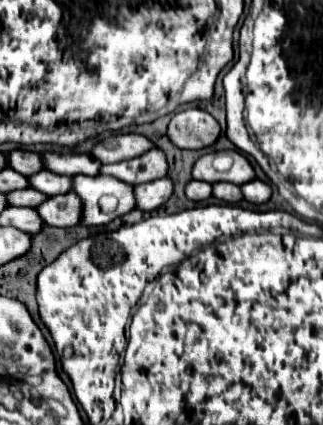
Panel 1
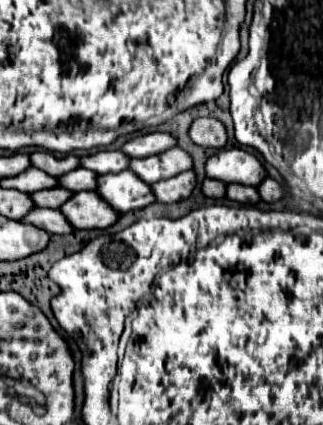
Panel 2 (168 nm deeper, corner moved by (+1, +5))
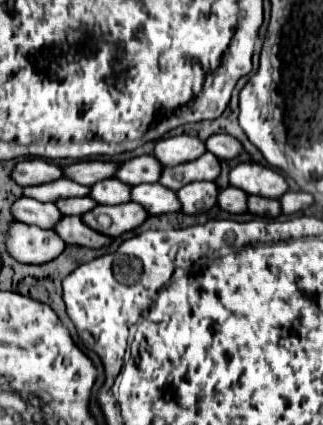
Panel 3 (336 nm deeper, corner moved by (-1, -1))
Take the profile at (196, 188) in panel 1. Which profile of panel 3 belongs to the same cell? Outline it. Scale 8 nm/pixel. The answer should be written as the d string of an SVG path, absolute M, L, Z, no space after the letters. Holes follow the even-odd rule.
M233 186L221 190L219 196L217 196L219 208L225 210L225 212L231 212L231 214L245 212L247 210L245 202L247 202L247 194L243 190L239 190L239 188L233 188Z

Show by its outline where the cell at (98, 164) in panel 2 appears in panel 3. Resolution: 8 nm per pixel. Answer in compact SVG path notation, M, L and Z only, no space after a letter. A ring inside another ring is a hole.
M137 156L131 160L119 162L115 178L129 186L135 186L143 182L157 182L159 174L161 174L161 164L153 156Z

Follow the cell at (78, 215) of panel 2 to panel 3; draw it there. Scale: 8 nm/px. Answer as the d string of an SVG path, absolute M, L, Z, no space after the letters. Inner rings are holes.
M127 202L119 206L95 206L93 210L85 212L85 216L81 216L81 220L89 228L111 238L121 236L131 228L137 228L145 218L147 218L145 208L141 208L135 202Z

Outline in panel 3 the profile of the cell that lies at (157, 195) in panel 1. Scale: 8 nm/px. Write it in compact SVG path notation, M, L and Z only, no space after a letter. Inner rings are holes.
M191 182L175 192L181 202L181 212L195 214L205 212L217 202L215 182Z

